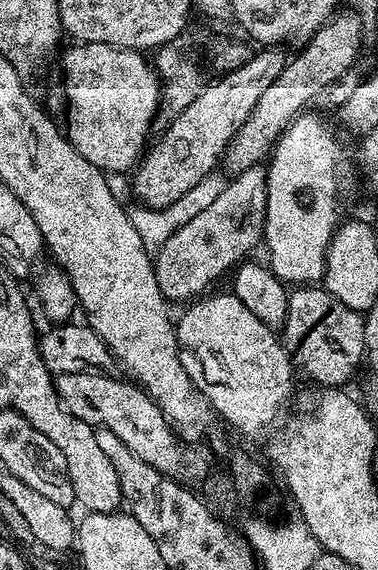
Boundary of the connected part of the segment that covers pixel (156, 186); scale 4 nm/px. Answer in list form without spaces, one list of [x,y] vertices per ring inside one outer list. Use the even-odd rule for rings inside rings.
[[[265,46],[257,51],[243,66],[224,73],[219,78],[221,80],[212,81],[202,88],[194,102],[176,113],[161,138],[150,145],[131,180],[132,195],[137,196],[144,207],[166,208],[218,167],[226,146],[250,117],[260,95],[288,64],[289,54],[286,54],[284,47]]]

